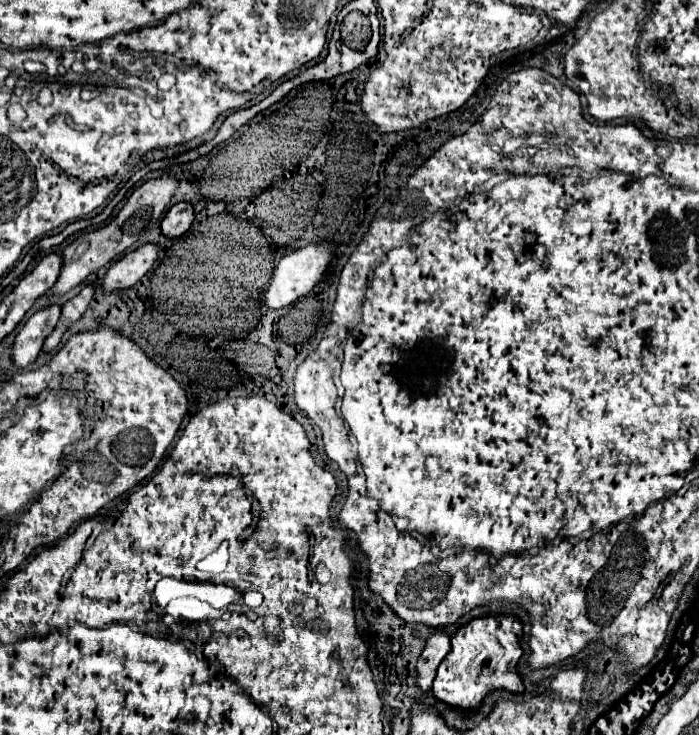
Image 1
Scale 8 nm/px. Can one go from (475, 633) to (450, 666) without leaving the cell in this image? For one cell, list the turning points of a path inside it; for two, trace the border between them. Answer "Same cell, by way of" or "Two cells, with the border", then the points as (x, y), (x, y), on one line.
Same cell, by way of (454, 668)

